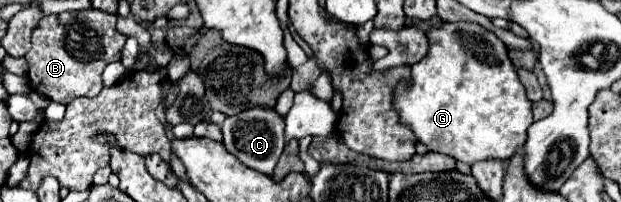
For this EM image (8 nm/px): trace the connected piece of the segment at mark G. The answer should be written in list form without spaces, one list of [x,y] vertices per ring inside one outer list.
[[[441,23],[439,29],[431,29],[429,55],[413,65],[413,83],[401,83],[395,91],[395,109],[405,125],[411,125],[417,139],[425,143],[431,151],[449,155],[457,161],[473,165],[485,159],[511,159],[527,139],[527,127],[533,123],[531,107],[533,103],[525,95],[513,63],[509,61],[505,43],[491,31],[479,27],[477,23]]]

